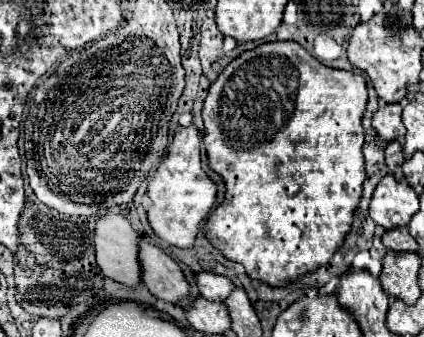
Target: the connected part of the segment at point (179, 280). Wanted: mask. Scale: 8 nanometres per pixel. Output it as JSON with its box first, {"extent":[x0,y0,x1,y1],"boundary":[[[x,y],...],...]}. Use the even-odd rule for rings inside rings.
{"extent":[139,239,189,303],"boundary":[[[139,239],[139,263],[141,281],[157,299],[177,303],[179,299],[187,297],[189,283],[185,281],[183,271],[159,247]]]}

